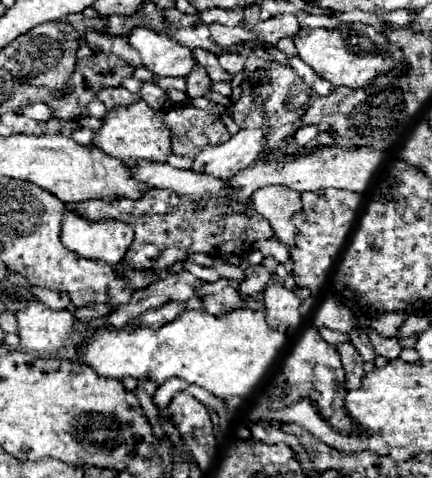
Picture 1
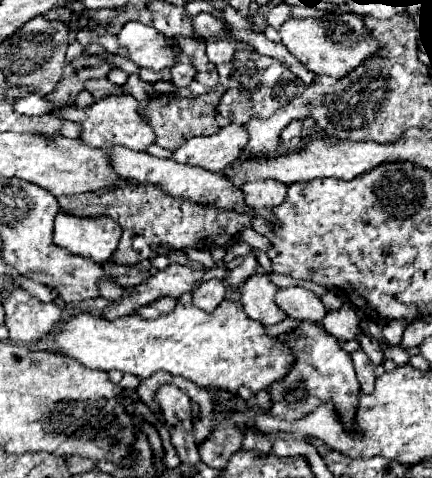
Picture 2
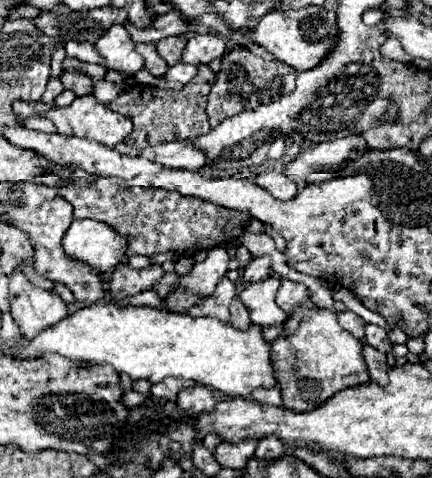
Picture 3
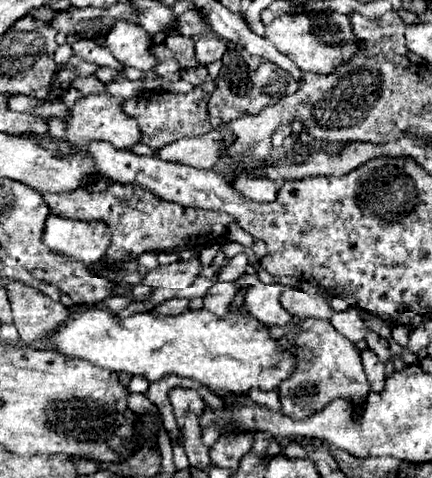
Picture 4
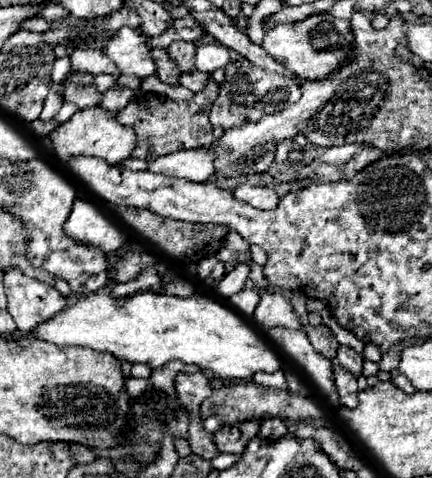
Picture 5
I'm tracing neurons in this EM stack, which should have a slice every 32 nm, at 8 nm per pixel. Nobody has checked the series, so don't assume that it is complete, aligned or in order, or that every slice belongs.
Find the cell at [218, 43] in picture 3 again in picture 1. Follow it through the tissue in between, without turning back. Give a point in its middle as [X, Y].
[231, 62]

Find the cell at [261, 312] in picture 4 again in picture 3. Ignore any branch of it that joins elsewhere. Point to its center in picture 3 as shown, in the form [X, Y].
[260, 298]

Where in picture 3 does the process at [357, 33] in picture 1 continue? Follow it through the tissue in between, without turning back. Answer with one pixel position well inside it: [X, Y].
[304, 39]

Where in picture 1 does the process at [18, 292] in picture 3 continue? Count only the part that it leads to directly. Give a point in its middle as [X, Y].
[41, 331]

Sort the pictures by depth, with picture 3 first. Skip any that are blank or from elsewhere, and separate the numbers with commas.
3, 5, 4, 2, 1

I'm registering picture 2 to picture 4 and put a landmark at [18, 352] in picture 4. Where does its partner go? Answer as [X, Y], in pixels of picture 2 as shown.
[8, 351]

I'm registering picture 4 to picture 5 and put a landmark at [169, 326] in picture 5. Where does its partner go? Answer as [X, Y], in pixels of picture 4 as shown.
[165, 343]

